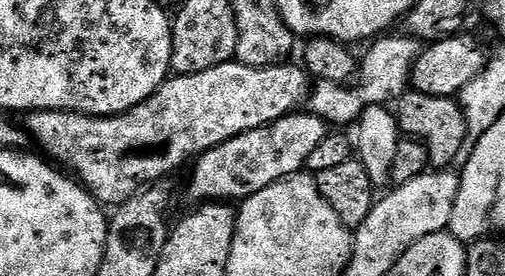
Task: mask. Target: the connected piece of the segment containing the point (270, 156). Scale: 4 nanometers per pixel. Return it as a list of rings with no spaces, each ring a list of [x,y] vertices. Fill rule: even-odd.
[[[305,110],[281,117],[277,123],[246,131],[196,159],[187,192],[194,202],[233,202],[259,193],[269,185],[300,173],[314,147],[329,135],[329,126]]]

